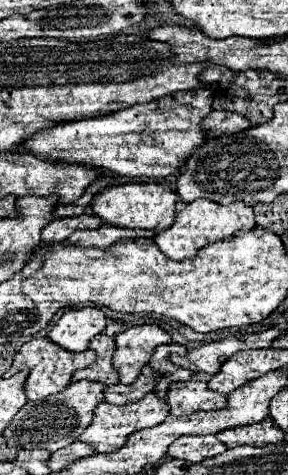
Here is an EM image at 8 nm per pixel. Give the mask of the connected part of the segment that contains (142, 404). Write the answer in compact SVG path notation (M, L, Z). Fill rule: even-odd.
M153 392L127 406L113 406L113 404L101 402L93 412L93 422L89 424L89 428L85 428L85 432L79 436L79 440L91 444L97 452L113 452L125 444L129 434L159 424L161 420L167 418L167 414L169 414L169 404L165 400L159 400Z

